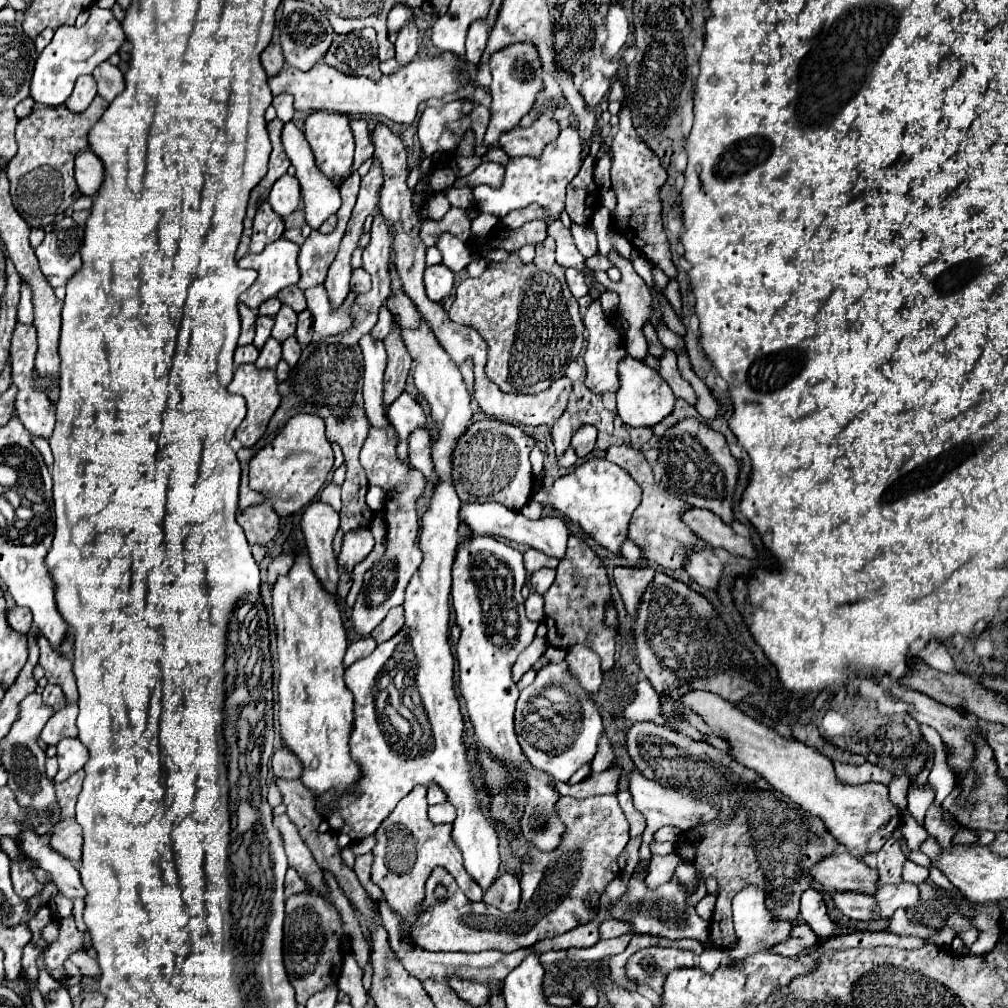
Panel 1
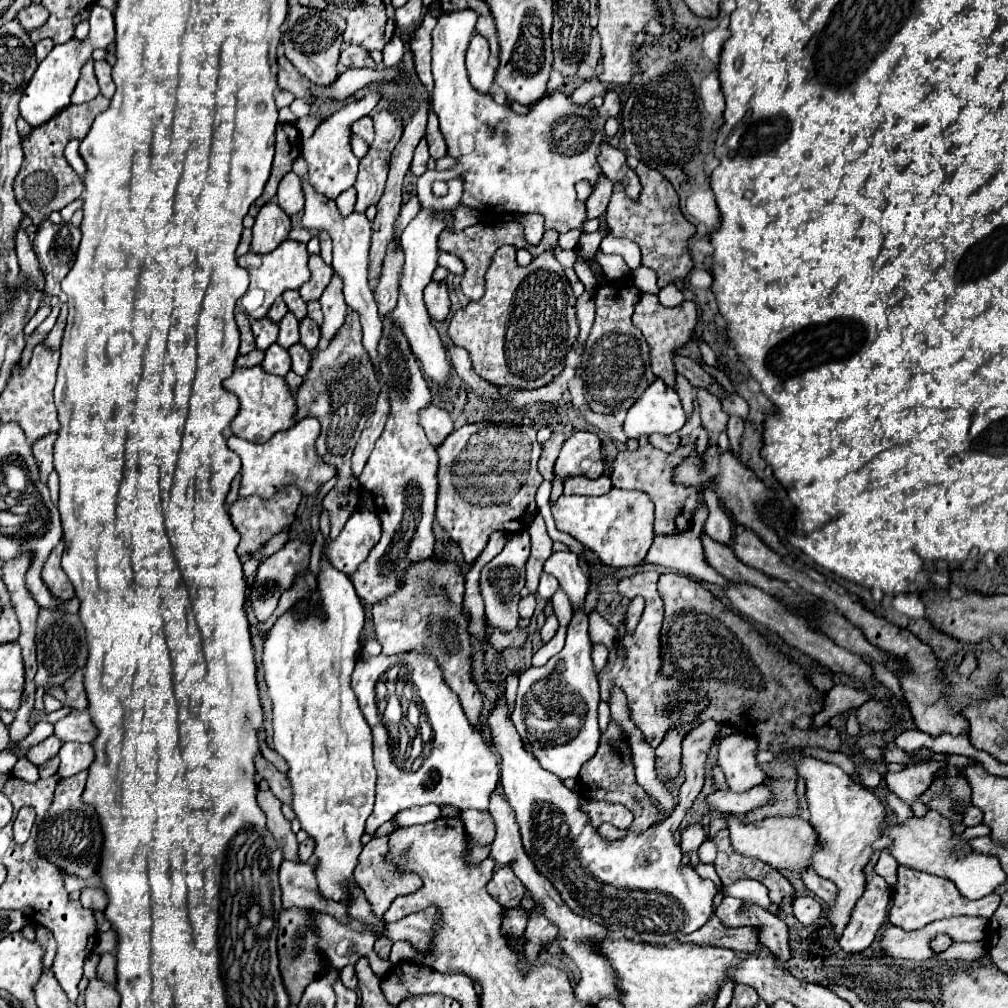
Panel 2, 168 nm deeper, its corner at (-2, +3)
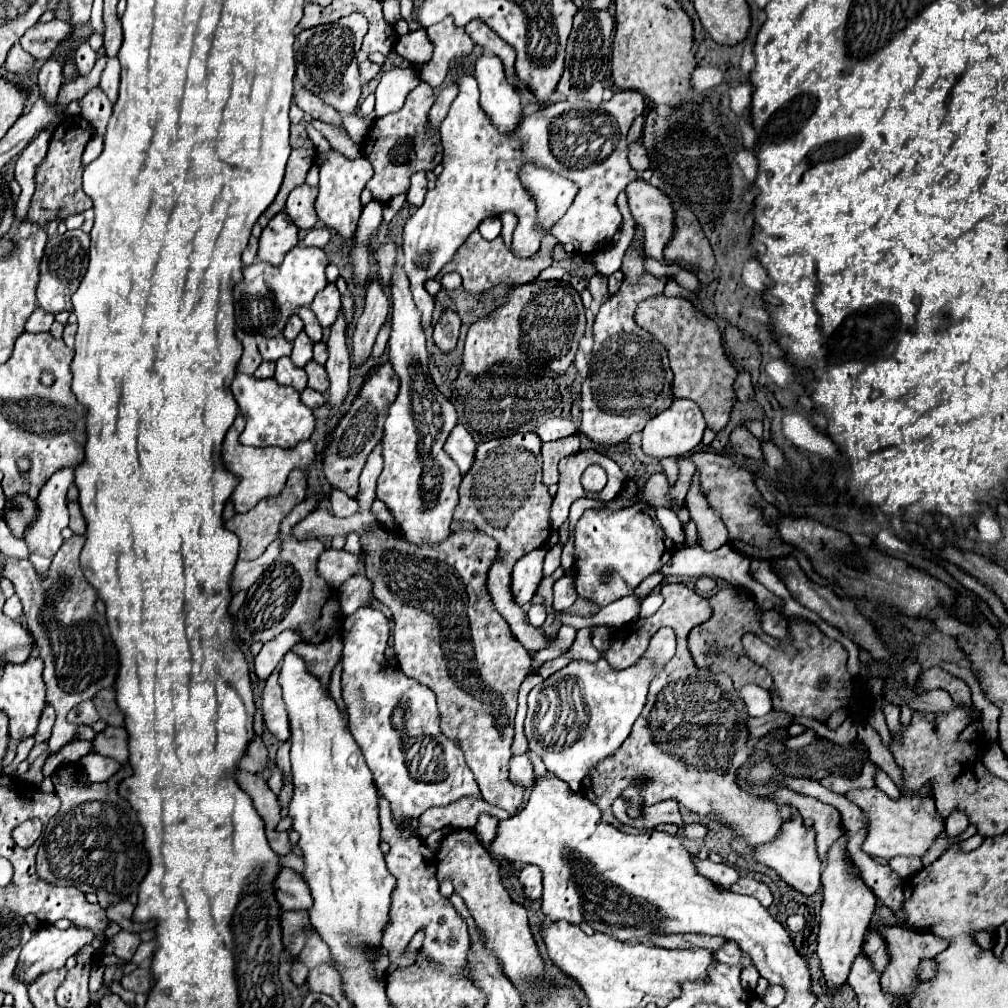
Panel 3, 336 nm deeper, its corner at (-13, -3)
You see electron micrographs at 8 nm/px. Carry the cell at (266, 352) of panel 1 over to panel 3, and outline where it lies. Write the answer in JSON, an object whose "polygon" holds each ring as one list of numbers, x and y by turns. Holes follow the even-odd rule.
{"polygon":[[279,358,277,360,277,370,275,370,275,380,283,386,293,386,297,392,307,388,307,374,305,370,297,368,291,358]]}

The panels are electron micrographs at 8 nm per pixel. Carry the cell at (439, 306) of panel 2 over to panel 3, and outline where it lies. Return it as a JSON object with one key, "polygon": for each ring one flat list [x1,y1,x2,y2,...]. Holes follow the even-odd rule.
{"polygon":[[445,310,445,314,439,318,433,332,433,342,443,354,449,354,455,348,459,340,459,326,459,316,453,310]]}

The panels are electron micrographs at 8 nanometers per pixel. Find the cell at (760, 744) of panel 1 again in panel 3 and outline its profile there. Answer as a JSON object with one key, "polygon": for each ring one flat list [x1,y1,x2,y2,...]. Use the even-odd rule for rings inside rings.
{"polygon":[[847,832,831,848,831,854,825,862,825,872,821,876,823,906,821,906,821,920,817,934,817,956,821,960,823,980,831,992,837,992,847,982,851,966,857,954,861,952,863,934,869,930,877,902,871,888,863,880,851,876,849,864,845,860,845,844,847,844]]}

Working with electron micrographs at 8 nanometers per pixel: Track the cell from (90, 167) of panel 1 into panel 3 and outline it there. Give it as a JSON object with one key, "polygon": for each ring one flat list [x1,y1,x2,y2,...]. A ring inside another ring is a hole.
{"polygon":[[93,134,93,138,89,140,89,144,87,144,85,152,83,152,83,164,89,164,95,158,99,158,101,150,103,150,103,138,99,134]]}

